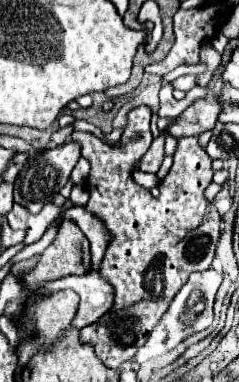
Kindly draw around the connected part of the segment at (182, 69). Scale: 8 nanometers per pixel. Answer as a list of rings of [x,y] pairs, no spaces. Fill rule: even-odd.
[[[199,62],[199,64],[196,65],[181,65],[180,67],[177,67],[173,71],[166,74],[162,81],[164,83],[172,82],[176,78],[186,75],[186,74],[192,74],[197,75],[199,73],[202,73],[206,70],[206,65],[204,63]]]

